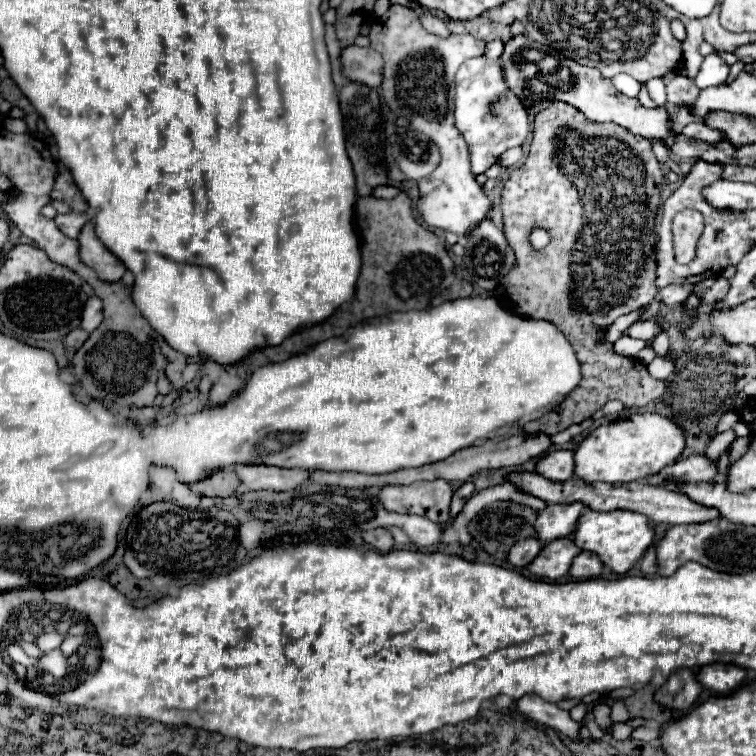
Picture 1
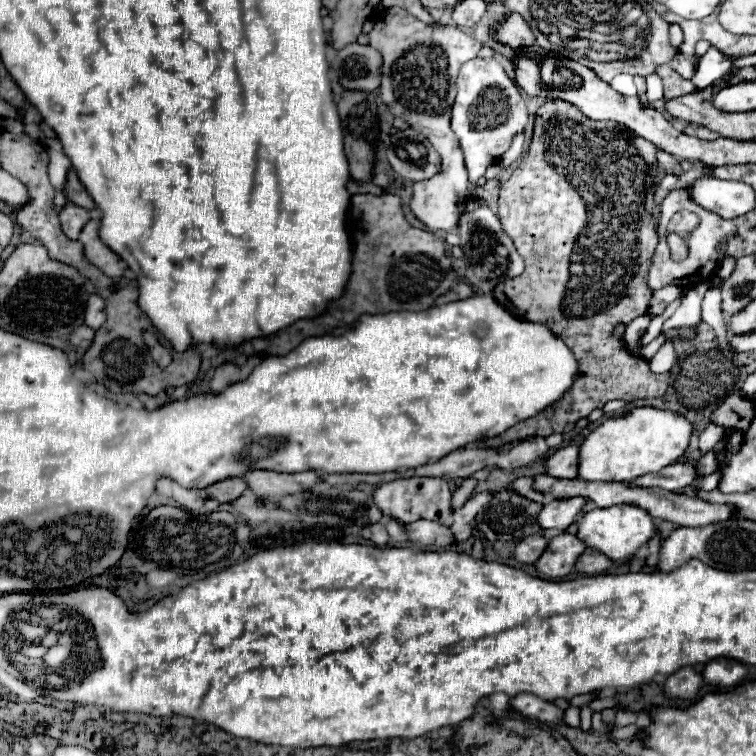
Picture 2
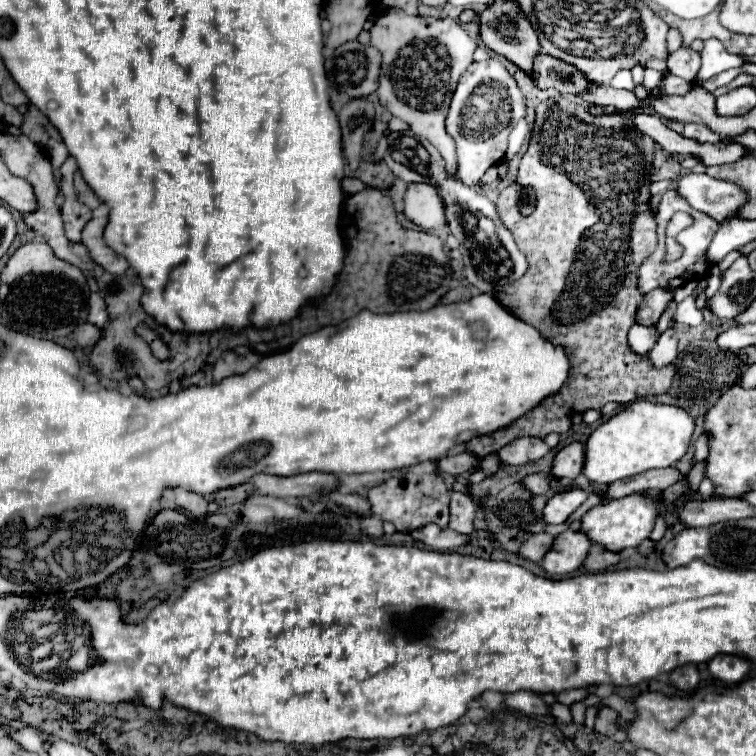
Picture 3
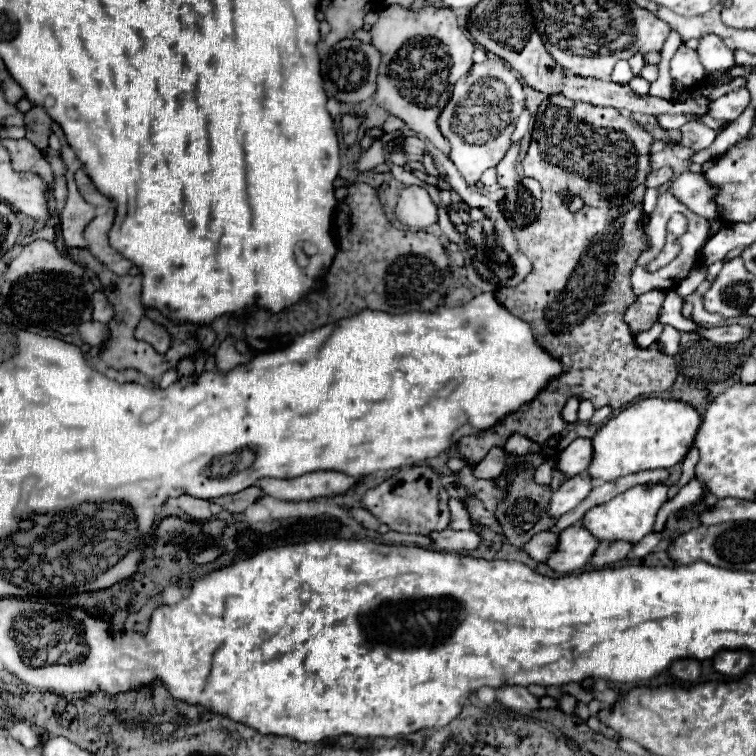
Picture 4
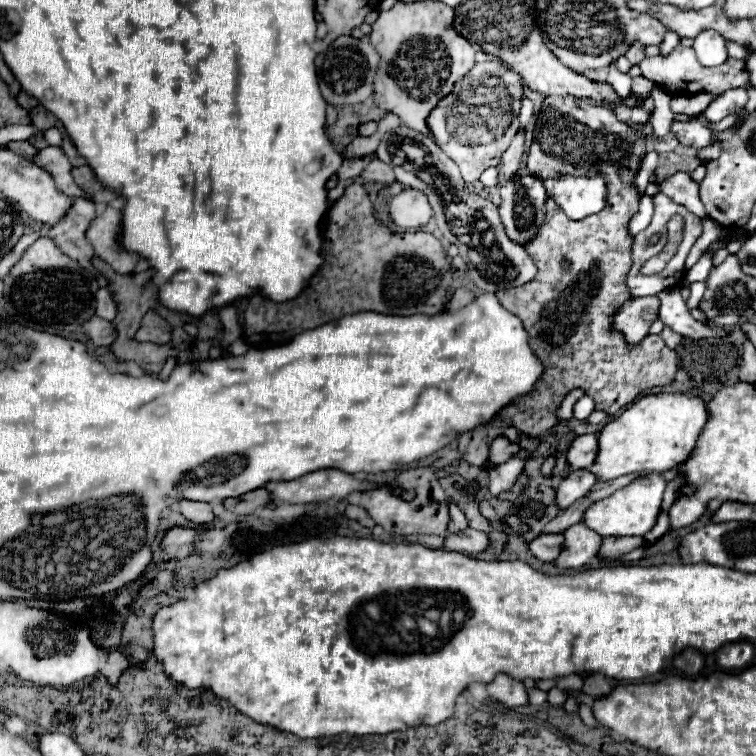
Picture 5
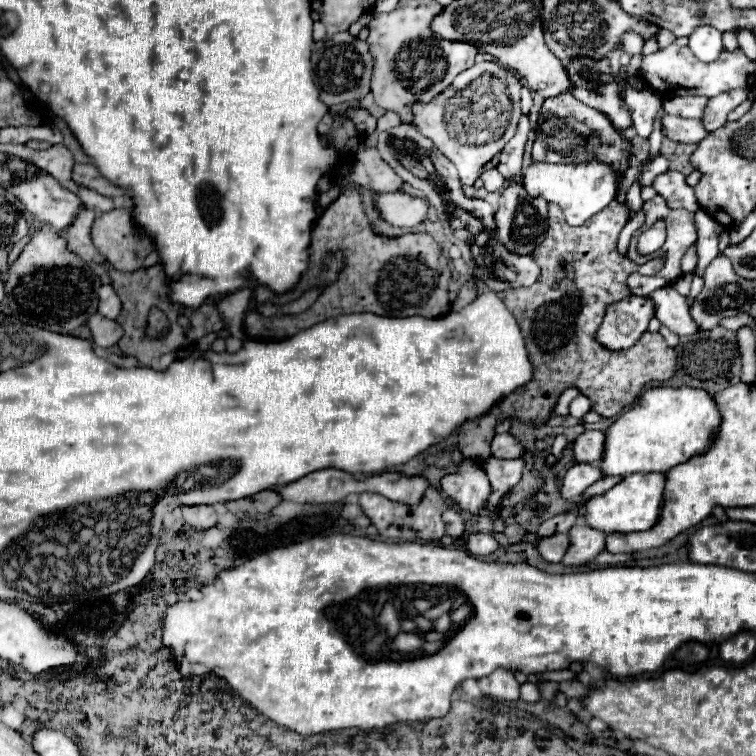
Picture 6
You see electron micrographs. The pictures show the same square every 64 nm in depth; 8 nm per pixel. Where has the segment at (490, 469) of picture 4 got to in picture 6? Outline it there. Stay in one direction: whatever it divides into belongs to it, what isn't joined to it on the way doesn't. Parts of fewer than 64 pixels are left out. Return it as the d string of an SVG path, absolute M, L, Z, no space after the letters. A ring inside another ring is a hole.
M496 434L492 440L492 456L500 458L500 460L510 460L510 458L518 458L522 456L522 446L520 442L510 436L510 434Z

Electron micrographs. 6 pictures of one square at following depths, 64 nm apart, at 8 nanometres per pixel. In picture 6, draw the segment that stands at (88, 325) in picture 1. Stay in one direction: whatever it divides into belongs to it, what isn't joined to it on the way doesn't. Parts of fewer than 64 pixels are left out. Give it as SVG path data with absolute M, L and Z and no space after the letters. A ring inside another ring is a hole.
M110 284L102 286L98 290L98 314L110 318L110 320L116 320L118 314L122 310L122 304L120 304L120 298L116 296L116 292L112 290Z

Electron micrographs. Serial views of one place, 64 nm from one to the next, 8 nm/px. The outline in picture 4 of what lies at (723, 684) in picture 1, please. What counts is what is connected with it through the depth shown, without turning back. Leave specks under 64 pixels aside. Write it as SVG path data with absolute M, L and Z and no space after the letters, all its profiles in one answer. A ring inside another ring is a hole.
M722 650L712 658L712 668L728 678L742 676L750 668L750 652L746 650Z

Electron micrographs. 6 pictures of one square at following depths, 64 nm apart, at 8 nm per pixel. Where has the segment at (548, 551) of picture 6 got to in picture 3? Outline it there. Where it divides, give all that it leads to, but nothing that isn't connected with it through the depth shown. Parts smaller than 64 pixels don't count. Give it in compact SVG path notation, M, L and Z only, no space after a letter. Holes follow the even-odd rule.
M534 534L520 546L518 556L532 560L532 562L540 562L544 554L552 548L552 542L554 542L552 534Z

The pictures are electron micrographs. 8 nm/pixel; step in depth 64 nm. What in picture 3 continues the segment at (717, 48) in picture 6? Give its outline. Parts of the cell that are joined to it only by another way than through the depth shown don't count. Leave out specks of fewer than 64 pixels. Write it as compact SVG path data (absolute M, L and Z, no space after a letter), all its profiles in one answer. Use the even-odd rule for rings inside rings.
M710 38L704 42L704 50L700 52L700 56L702 56L702 66L700 66L698 78L694 82L696 86L702 86L706 80L710 80L712 76L716 76L728 68L740 68L746 64L740 56L728 54L724 50L722 42L718 42L716 38Z

